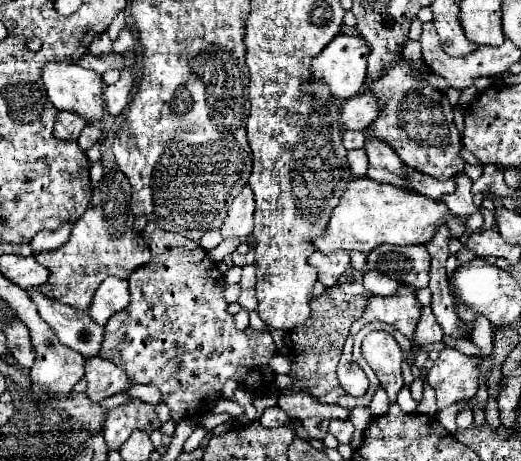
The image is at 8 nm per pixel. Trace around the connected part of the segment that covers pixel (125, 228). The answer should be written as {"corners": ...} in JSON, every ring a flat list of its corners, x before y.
{"corners":[[121,171,103,175,99,185,93,191,89,209,73,225,71,239,55,251,37,253,35,259,49,269,49,279,39,287,45,297,53,297,75,309,87,309,93,301,93,295,101,281,109,275,119,279,129,279,129,275,141,265,149,263,149,247,141,233,133,229,133,211,131,211,131,185]]}

